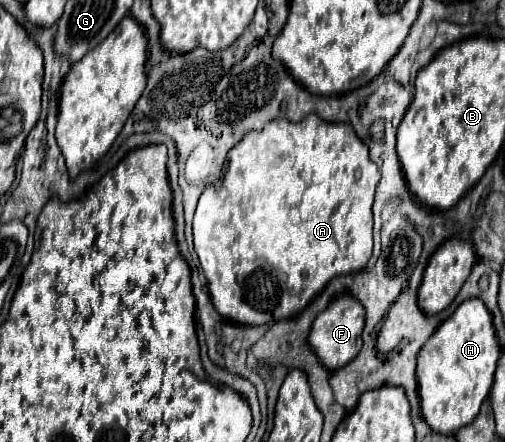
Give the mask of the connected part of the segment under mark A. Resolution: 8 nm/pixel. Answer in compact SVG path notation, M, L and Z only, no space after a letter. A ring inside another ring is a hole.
M306 115L302 121L292 123L288 119L274 119L264 125L260 131L250 131L238 145L234 145L228 153L228 163L222 173L220 185L218 187L208 187L204 195L198 201L196 215L194 215L194 251L198 255L200 267L208 279L208 289L210 297L214 301L214 309L228 321L234 321L238 325L266 325L282 319L290 319L296 313L300 313L324 287L330 279L346 273L354 273L366 267L366 263L372 257L372 201L374 201L374 189L380 181L380 173L376 165L370 161L370 151L368 145L356 135L352 125L348 123L326 123L318 115ZM274 247L274 251L282 251L280 255L274 253L274 259L282 257L284 261L284 271L278 271L276 267L270 269L268 273L268 249Z

